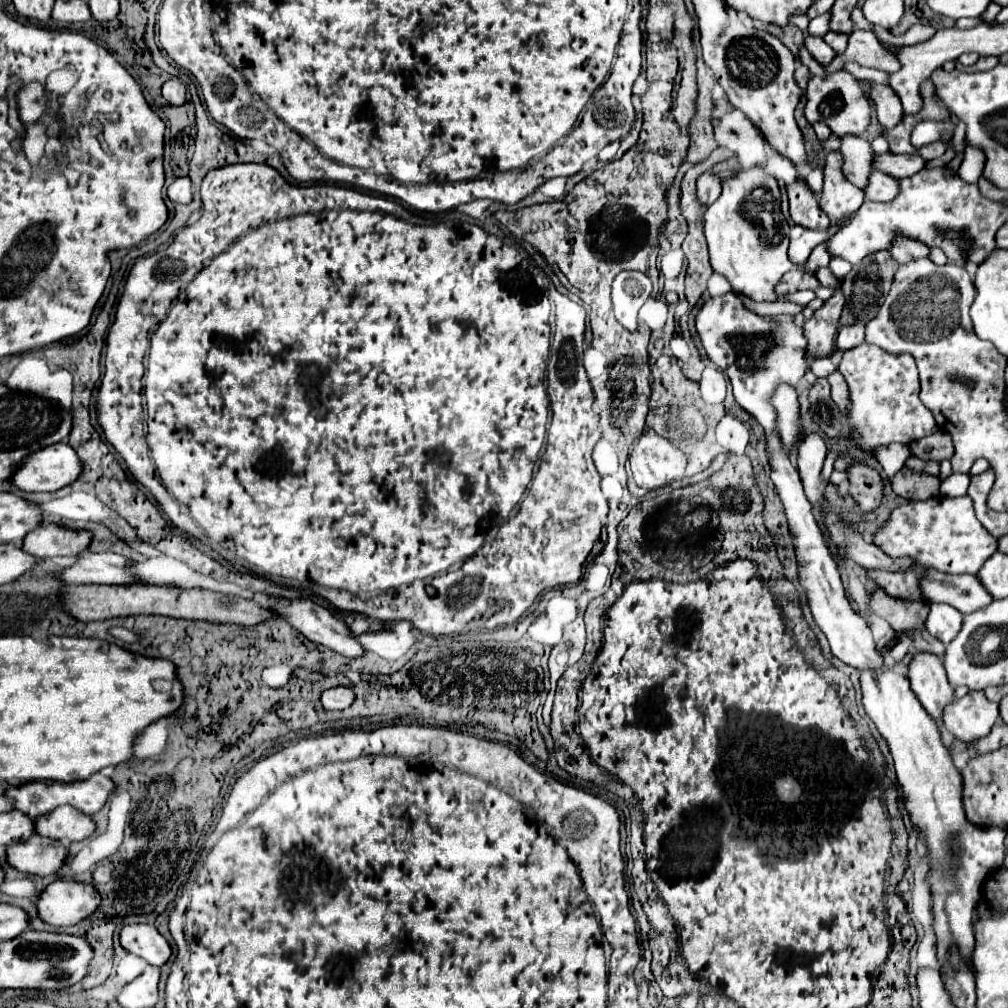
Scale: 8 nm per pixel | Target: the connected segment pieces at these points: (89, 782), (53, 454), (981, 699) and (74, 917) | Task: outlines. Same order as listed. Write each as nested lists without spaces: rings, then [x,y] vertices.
[[[92,774],[92,778],[86,778],[84,782],[70,782],[70,784],[66,784],[66,782],[26,782],[20,786],[8,786],[4,794],[14,802],[14,810],[20,810],[34,820],[36,816],[48,814],[62,804],[68,804],[68,806],[80,810],[82,814],[92,816],[106,804],[112,790],[114,790],[114,784],[110,778],[106,778],[102,774]]]
[[[56,442],[22,458],[10,482],[16,488],[52,488],[28,492],[56,492],[74,482],[76,474],[80,474],[80,460],[66,442]]]
[[[970,692],[960,700],[954,700],[952,706],[944,708],[944,726],[960,742],[974,742],[992,730],[998,720],[998,704],[990,702],[984,692]]]
[[[54,880],[42,890],[36,908],[46,924],[74,926],[88,918],[88,914],[92,914],[98,904],[100,896],[92,884]]]

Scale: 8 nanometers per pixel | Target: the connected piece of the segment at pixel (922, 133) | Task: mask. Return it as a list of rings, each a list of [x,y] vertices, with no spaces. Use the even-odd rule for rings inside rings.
[[[922,120],[912,128],[910,142],[918,150],[930,142],[940,140],[944,134],[954,134],[954,124],[952,120]]]

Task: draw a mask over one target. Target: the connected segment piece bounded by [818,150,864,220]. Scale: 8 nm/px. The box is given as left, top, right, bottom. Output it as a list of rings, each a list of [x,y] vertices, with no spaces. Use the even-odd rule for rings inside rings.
[[[838,150],[826,154],[824,188],[822,188],[818,202],[820,202],[820,208],[832,220],[838,220],[844,214],[856,212],[864,200],[864,192],[856,190],[856,186],[852,186],[846,180],[846,176],[842,172],[842,162],[844,162],[844,156]]]

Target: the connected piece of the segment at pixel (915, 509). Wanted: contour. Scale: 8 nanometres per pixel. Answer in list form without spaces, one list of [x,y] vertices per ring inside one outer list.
[[[928,498],[922,502],[906,502],[904,506],[896,508],[890,514],[886,526],[882,526],[876,536],[874,544],[882,548],[888,556],[910,556],[916,560],[918,566],[932,566],[936,570],[944,570],[950,574],[976,574],[984,562],[998,550],[998,540],[992,538],[980,526],[972,498]]]

